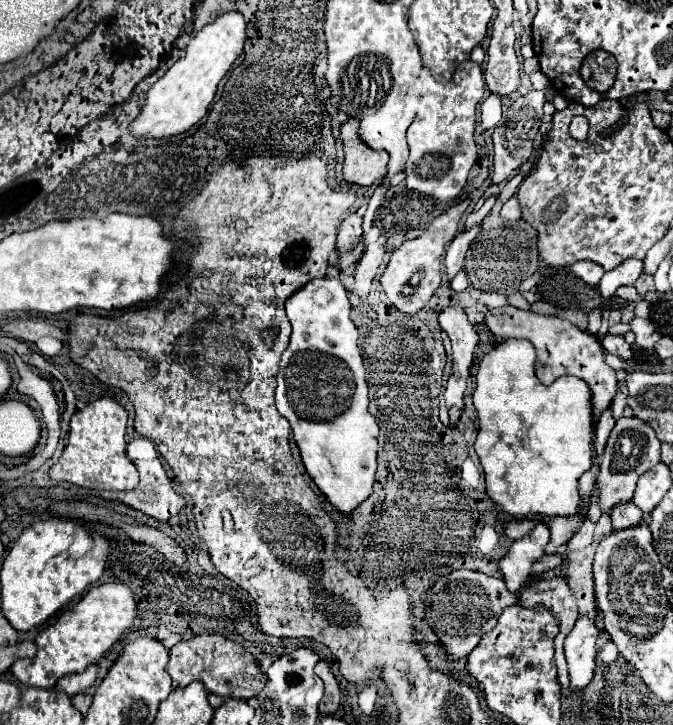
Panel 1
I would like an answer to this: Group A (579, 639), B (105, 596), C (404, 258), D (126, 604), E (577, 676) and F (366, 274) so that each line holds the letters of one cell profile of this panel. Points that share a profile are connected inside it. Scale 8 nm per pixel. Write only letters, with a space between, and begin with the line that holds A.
A E
B D
C
F

